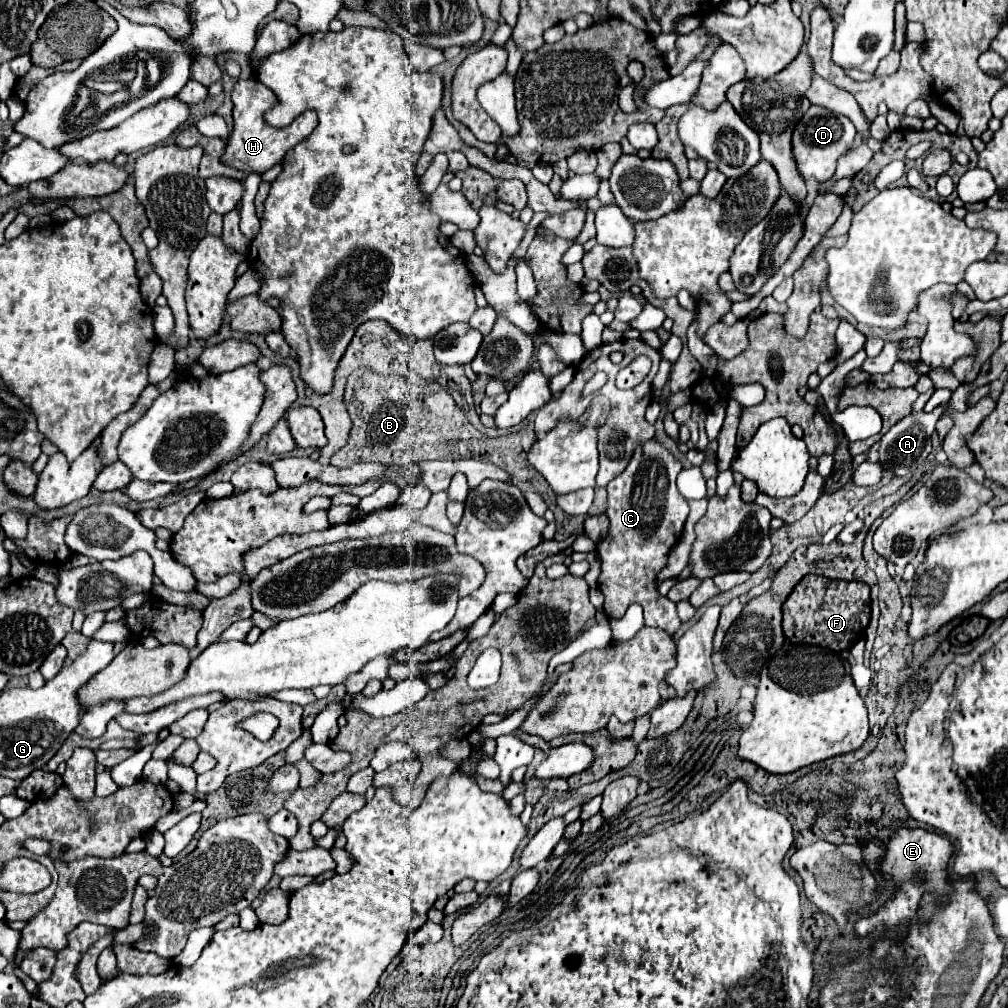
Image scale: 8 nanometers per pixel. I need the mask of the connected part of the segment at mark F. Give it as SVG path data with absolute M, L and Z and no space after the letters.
M808 574L784 602L782 614L784 636L790 642L816 644L834 652L842 652L864 638L864 630L870 622L870 586L856 580L830 580Z

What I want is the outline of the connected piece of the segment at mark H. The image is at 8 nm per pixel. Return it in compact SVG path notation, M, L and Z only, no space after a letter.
M258 78L240 80L232 90L232 102L234 102L234 130L230 134L226 154L222 160L234 168L246 170L246 172L266 172L274 164L282 162L286 152L308 138L312 130L316 128L316 112L306 110L302 112L290 126L286 128L274 128L264 120L266 110L270 110L276 104L276 94L272 94Z

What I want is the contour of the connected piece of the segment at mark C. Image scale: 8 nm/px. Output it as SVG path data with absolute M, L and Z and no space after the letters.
M656 438L640 444L626 470L606 486L610 536L606 536L596 548L602 560L598 588L606 598L604 612L610 618L622 618L626 608L636 602L644 608L646 626L658 626L670 634L680 628L676 604L658 594L654 580L666 566L668 552L682 536L684 522L688 518L686 498L676 488L676 476L680 470L680 462Z

